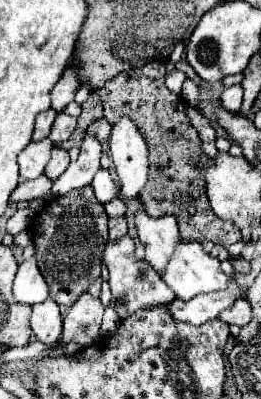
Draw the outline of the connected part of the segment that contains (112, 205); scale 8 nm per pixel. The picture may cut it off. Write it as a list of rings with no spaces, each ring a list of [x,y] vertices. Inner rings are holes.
[[[120,198],[110,200],[108,204],[104,204],[104,208],[106,208],[108,216],[124,216],[124,214],[126,214],[126,204],[124,204],[124,200],[120,200]]]

